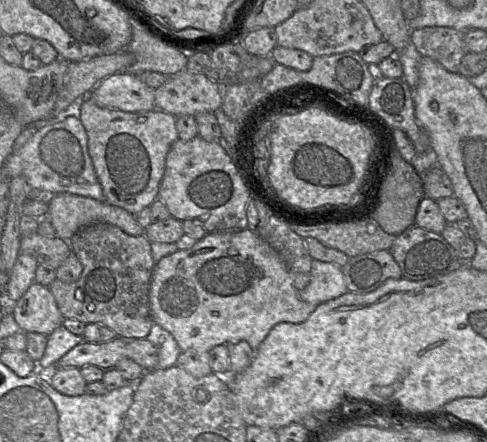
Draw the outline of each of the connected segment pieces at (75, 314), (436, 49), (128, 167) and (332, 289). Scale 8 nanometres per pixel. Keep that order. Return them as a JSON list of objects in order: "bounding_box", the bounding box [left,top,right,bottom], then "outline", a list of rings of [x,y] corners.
[{"bounding_box":[48,223,155,340],"outline":[[[94,223],[76,232],[69,244],[82,265],[81,276],[71,283],[55,279],[48,286],[63,319],[104,325],[125,340],[146,338],[154,323],[149,288],[155,265],[147,237],[129,235],[109,223]]]},{"bounding_box":[411,27,467,73],"outline":[[[424,27],[411,31],[411,41],[421,56],[429,57],[449,72],[456,73],[467,54],[465,32],[450,27]]]},{"bounding_box":[75,97,178,214],"outline":[[[85,97],[75,107],[88,137],[88,152],[104,201],[136,214],[158,198],[167,154],[178,139],[176,117],[162,110],[123,112],[102,108]]]},{"bounding_box":[299,259,347,307],"outline":[[[312,259],[310,281],[303,290],[299,291],[299,297],[316,307],[347,292],[341,267]]]}]

